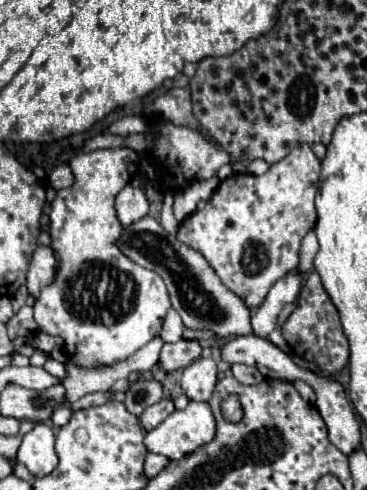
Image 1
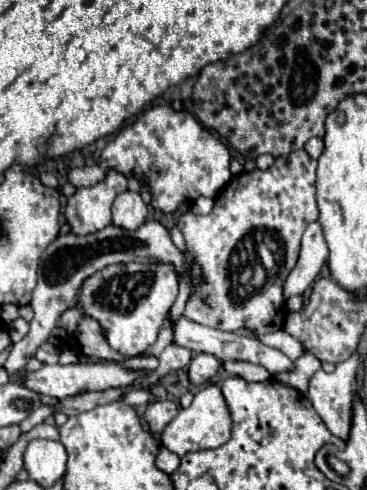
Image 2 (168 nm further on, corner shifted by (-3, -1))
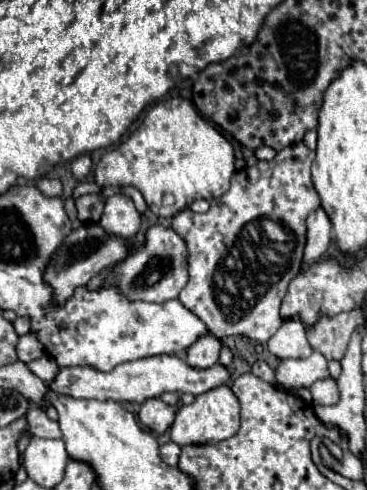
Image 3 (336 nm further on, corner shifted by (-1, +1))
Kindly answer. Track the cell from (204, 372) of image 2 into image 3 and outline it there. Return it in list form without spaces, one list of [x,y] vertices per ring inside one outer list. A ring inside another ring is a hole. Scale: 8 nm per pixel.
[[[205,335],[187,349],[187,363],[195,369],[209,369],[219,361],[219,351],[221,343],[213,335]]]

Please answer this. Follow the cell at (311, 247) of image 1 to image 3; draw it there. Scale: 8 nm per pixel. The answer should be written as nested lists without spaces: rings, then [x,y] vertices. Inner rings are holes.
[[[323,209],[313,211],[307,217],[307,245],[303,253],[303,265],[313,265],[323,257],[331,243],[331,221]]]

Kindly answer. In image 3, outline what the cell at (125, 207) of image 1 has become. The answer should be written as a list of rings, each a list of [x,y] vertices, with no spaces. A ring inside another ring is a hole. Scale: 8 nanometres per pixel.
[[[117,193],[117,195],[107,199],[99,225],[111,235],[131,239],[139,231],[141,215],[139,215],[139,211],[135,209],[133,201],[127,195]]]

